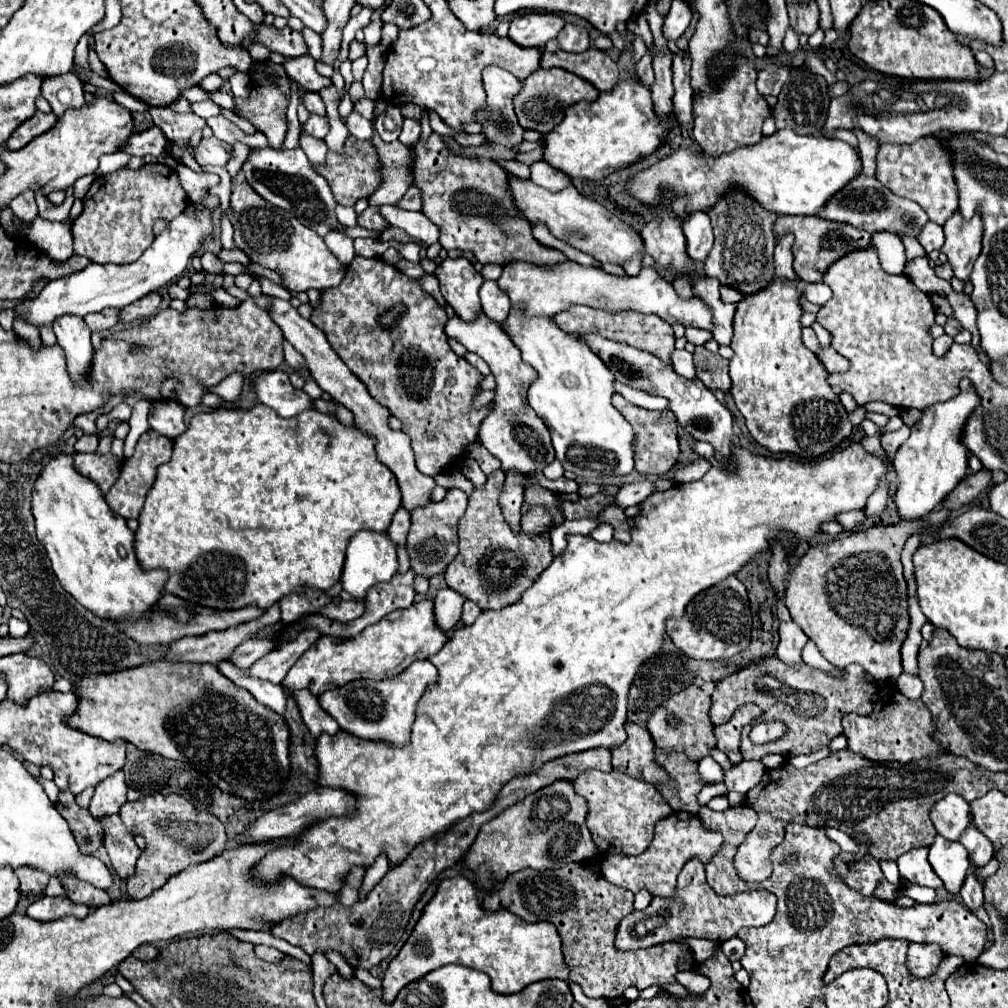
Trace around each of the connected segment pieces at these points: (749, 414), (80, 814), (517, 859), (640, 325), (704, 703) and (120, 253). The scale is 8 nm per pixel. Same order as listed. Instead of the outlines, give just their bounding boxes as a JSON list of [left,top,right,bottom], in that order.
[[729,277,853,459],[57,791,103,853],[465,781,599,891],[551,305,675,365],[647,687,717,763],[71,163,187,263]]

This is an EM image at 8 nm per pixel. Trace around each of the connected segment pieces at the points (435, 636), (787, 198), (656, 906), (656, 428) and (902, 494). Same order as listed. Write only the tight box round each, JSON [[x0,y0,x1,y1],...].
[[281,601,447,695],[629,129,859,219],[617,859,777,949],[613,393,679,475],[893,379,979,519]]

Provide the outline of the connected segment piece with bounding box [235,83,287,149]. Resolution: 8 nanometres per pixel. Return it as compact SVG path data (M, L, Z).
M273 83L251 87L251 97L247 101L235 99L235 105L241 117L249 119L257 131L263 131L267 135L269 147L281 149L287 133L287 99Z

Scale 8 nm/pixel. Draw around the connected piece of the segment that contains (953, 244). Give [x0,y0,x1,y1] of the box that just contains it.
[941,213,983,275]

